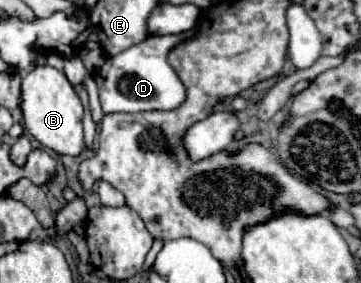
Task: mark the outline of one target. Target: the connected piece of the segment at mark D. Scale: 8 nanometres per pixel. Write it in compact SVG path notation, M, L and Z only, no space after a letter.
M193 30L177 36L147 36L129 50L107 56L107 60L93 70L93 80L99 88L103 112L145 112L145 110L173 110L185 100L185 86L167 62L167 52L181 40L193 36Z

